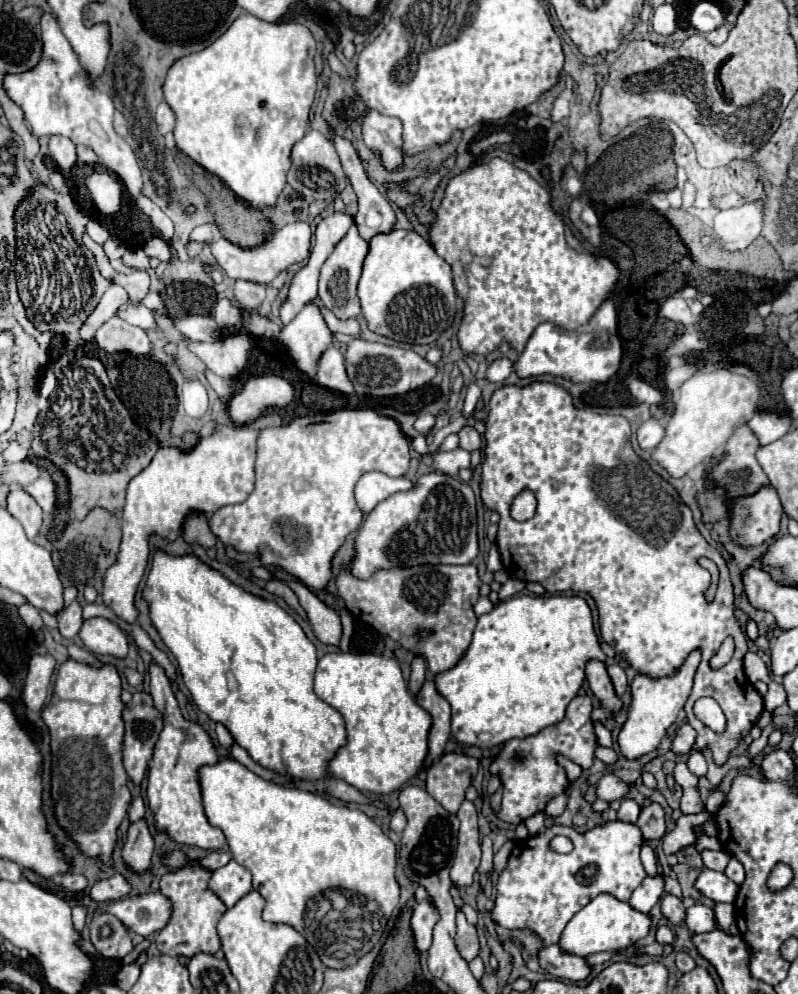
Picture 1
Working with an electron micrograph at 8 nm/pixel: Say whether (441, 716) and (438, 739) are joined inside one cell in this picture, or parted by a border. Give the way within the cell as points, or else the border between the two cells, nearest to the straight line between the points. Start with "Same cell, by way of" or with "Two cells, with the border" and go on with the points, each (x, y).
Same cell, by way of (443, 727)

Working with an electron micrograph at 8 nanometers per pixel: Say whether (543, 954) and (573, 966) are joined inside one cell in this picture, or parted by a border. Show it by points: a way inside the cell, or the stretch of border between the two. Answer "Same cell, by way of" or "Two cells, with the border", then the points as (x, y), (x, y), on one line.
Same cell, by way of (547, 965), (557, 972)

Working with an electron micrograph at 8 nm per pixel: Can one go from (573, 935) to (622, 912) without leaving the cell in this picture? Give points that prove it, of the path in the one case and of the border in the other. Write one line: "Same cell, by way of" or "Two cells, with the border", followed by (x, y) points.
Same cell, by way of (578, 937), (603, 922)

